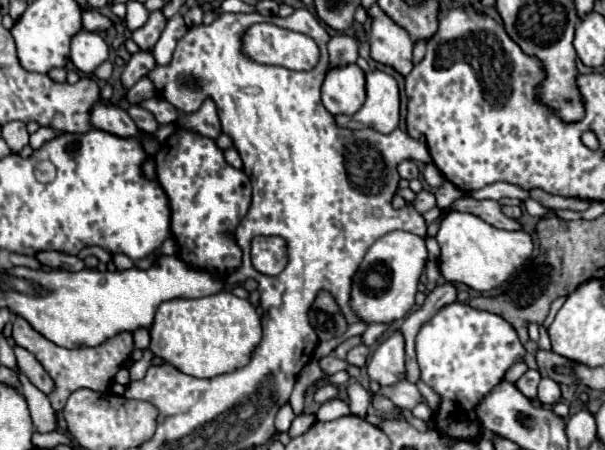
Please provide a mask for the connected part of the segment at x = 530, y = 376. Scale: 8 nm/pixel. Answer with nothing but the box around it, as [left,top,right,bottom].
[515,369,541,399]

